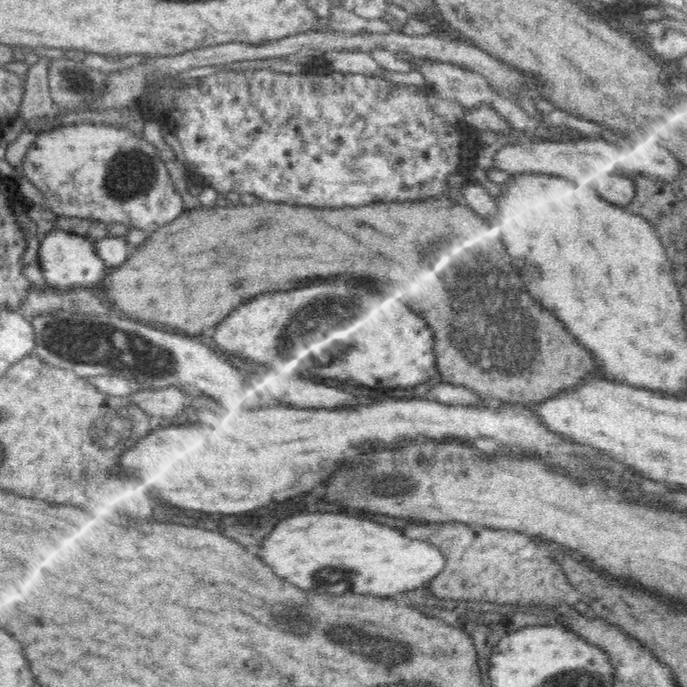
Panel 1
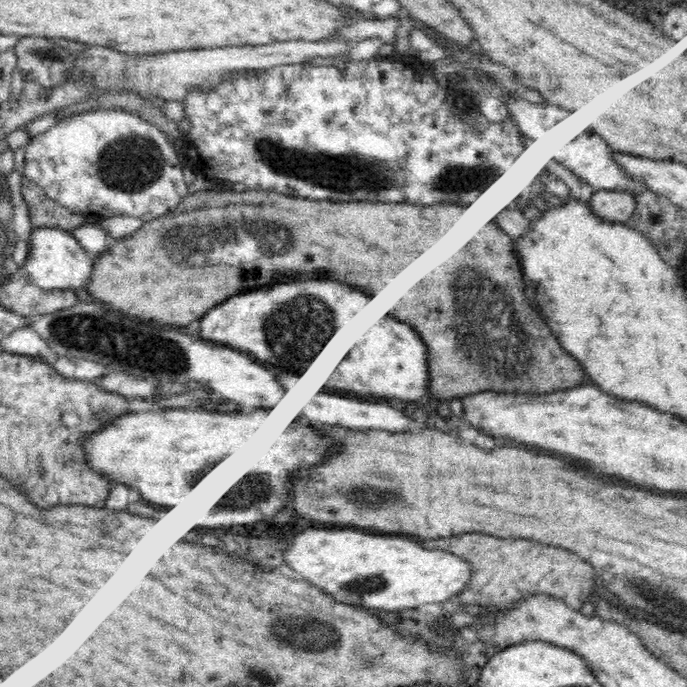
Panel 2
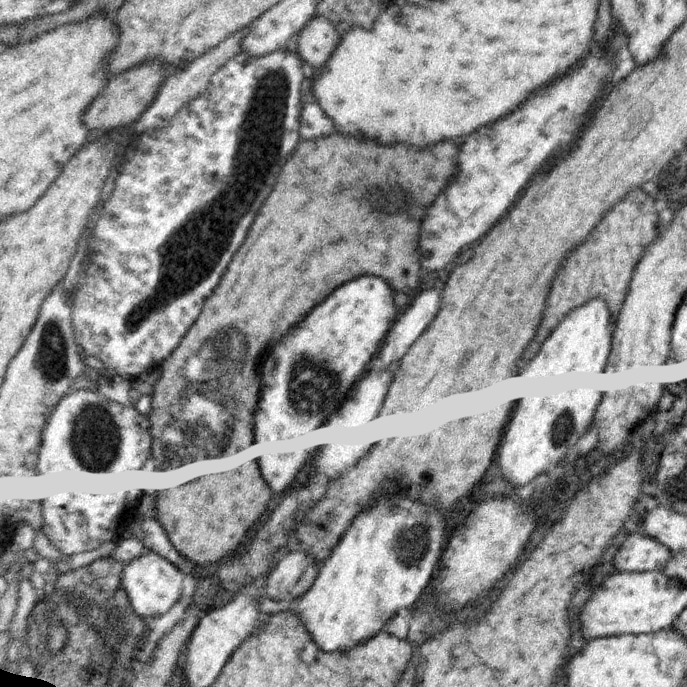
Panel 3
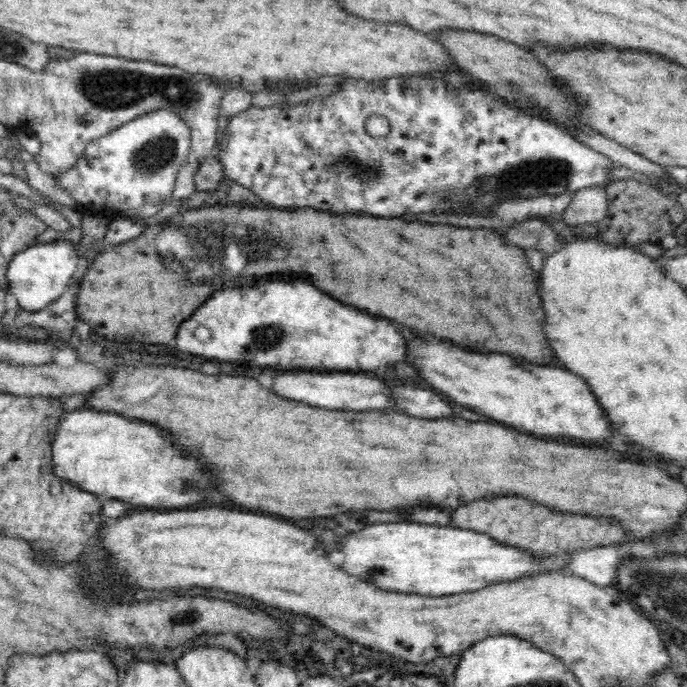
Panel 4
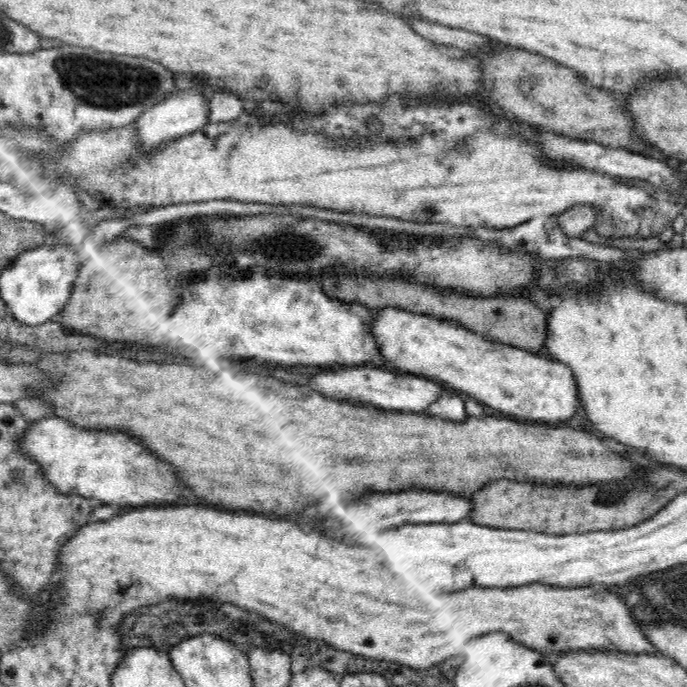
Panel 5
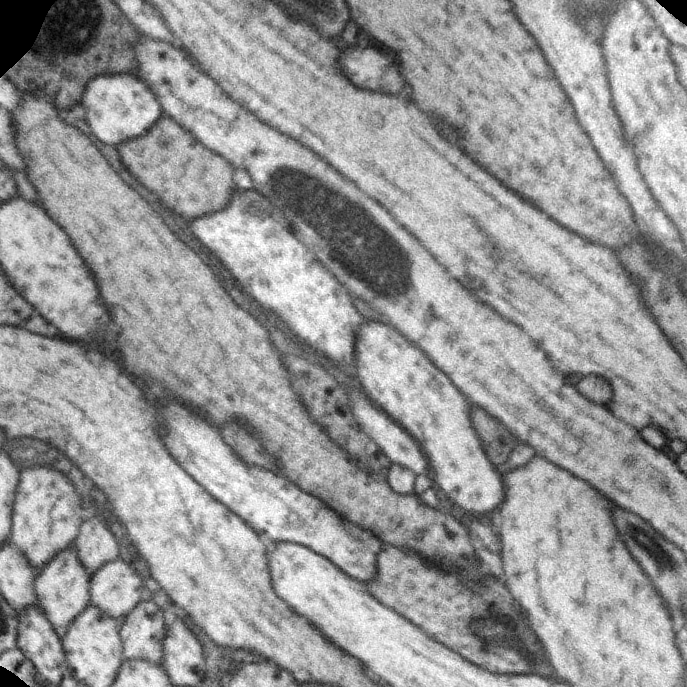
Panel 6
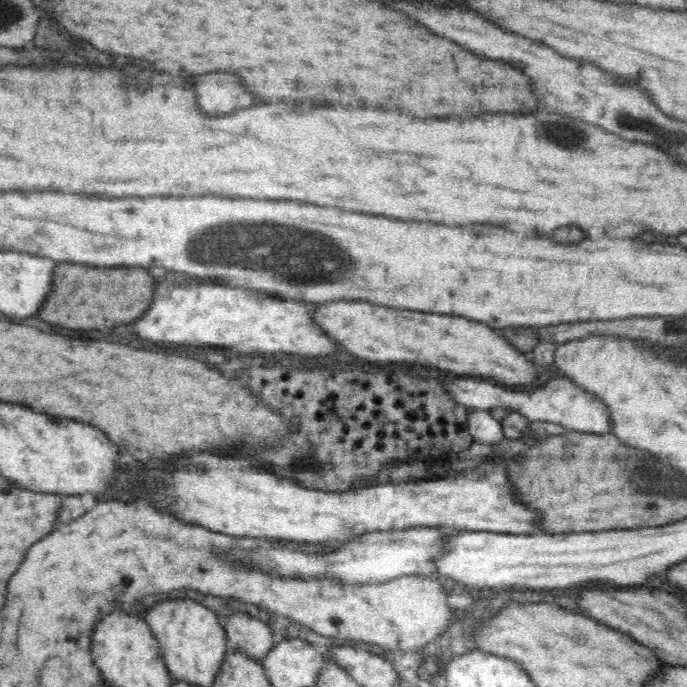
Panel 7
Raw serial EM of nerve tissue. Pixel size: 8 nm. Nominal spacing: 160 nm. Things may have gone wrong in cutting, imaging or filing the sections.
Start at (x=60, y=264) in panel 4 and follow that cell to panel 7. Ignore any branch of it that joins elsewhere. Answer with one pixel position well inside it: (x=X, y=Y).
(x=17, y=285)

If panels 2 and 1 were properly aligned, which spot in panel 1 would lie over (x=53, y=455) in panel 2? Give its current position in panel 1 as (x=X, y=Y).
(x=59, y=470)

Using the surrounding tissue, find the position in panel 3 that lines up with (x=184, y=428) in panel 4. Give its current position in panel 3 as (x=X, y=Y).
(x=353, y=533)

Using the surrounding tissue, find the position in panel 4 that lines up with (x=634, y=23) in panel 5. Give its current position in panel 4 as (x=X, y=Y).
(x=637, y=27)

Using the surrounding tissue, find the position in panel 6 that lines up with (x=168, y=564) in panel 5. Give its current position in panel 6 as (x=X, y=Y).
(x=72, y=415)

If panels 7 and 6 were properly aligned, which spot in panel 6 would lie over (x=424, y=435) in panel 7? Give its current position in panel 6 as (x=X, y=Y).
(x=355, y=465)

